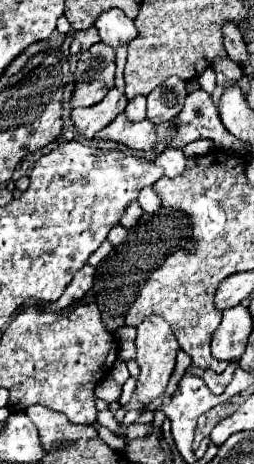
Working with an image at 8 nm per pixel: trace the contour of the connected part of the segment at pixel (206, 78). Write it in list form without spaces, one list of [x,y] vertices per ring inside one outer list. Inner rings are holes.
[[[207,68],[202,75],[197,78],[201,88],[208,93],[213,93],[216,88],[216,74],[213,68]]]

